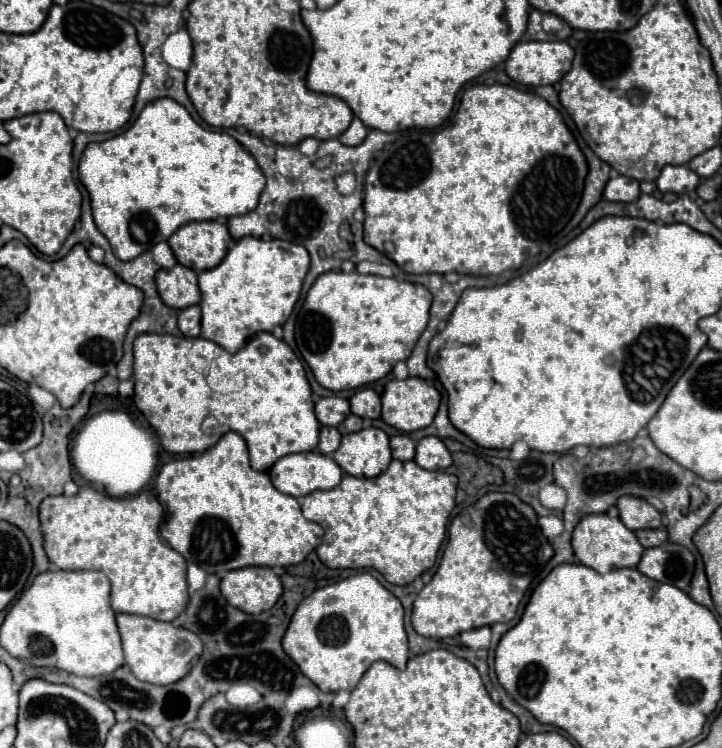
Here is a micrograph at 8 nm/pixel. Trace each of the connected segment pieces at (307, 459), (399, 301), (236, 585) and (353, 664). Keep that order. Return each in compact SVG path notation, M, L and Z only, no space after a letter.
M309 451L281 457L269 469L269 477L281 493L303 497L317 489L337 487L343 469L331 457L321 455L319 451Z
M327 271L309 289L297 317L297 349L319 385L331 391L357 389L383 379L397 361L405 361L429 321L431 293L413 283L399 283L357 271Z
M243 567L221 579L221 593L229 605L257 615L269 611L283 593L281 579L269 567Z
M359 573L333 585L321 587L311 597L303 599L285 631L283 649L299 665L301 673L307 675L321 691L351 691L367 667L375 661L387 661L397 669L405 669L409 661L409 647L403 615L403 605L393 593L389 593L371 573Z

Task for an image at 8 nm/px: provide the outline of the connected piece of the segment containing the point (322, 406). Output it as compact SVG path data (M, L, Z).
M323 397L315 403L315 415L321 425L337 427L349 415L349 401L343 397Z

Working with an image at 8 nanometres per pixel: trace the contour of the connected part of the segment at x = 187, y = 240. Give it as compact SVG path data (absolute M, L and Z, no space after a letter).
M193 221L179 227L169 245L177 261L195 271L213 269L223 261L231 243L231 235L225 223L219 221Z

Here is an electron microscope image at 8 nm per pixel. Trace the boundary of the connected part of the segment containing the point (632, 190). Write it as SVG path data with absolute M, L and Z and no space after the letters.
M619 175L611 179L603 191L603 197L609 201L621 201L621 203L631 203L639 199L639 181L629 179L625 175Z

